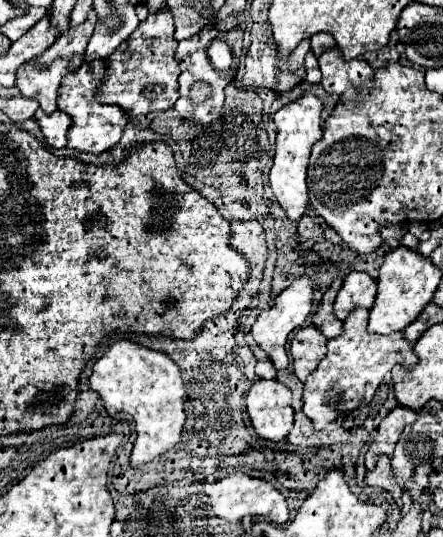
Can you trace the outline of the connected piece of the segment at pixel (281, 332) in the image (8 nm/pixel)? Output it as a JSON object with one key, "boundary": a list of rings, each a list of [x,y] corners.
{"boundary":[[[302,274],[300,278],[296,278],[284,292],[280,292],[272,304],[272,308],[260,312],[258,320],[252,326],[252,336],[254,340],[260,344],[260,348],[264,348],[270,356],[270,360],[274,362],[276,370],[284,370],[288,366],[288,352],[286,352],[286,342],[288,342],[288,334],[302,326],[306,322],[306,318],[312,316],[312,296],[314,296],[314,286],[312,286],[312,278],[308,274]]]}

